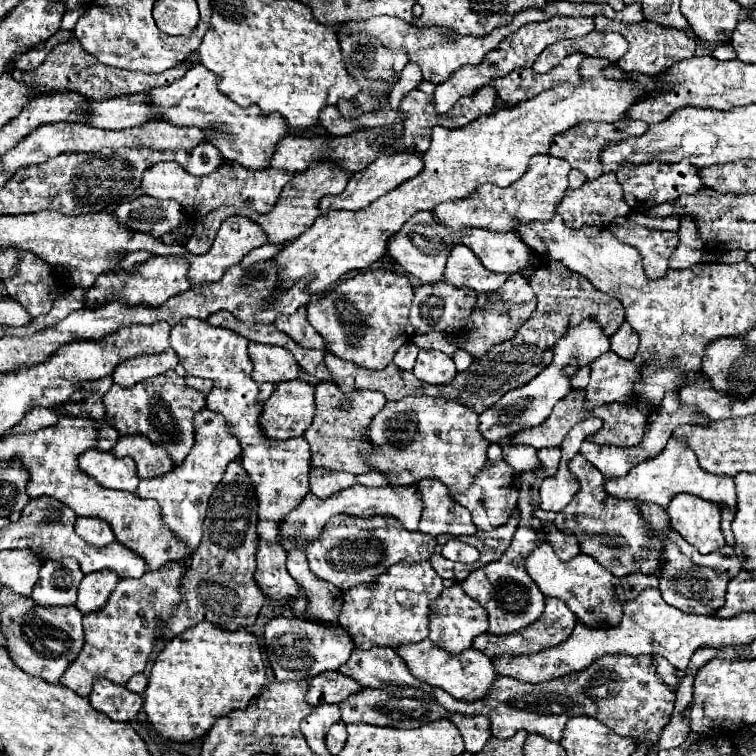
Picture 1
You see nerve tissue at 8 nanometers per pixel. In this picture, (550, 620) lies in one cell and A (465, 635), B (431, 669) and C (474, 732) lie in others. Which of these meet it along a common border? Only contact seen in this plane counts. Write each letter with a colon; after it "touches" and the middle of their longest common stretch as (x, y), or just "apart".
A: touches (476, 636)
B: touches (483, 652)
C: apart

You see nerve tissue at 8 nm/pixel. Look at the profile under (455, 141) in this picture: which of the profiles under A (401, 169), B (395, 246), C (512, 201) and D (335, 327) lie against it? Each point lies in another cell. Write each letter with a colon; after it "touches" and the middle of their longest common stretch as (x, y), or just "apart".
A: touches (381, 195)
B: touches (402, 226)
C: touches (493, 183)
D: touches (324, 292)

